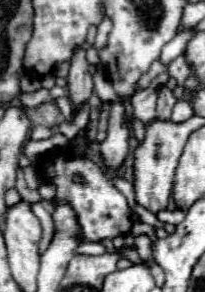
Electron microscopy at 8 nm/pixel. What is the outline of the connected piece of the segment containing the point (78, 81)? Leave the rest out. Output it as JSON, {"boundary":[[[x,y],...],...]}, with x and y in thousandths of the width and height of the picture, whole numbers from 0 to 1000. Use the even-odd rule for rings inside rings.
{"boundary":[[[385,161],[366,168],[346,195],[346,243],[337,243],[337,318],[366,360],[424,346],[454,318],[454,271],[434,257],[434,216],[415,202],[415,168]]]}

